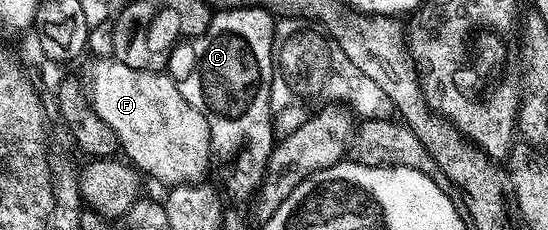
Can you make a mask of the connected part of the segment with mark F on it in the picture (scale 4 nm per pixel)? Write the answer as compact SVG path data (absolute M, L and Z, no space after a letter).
M109 57L97 59L89 67L87 99L95 114L116 133L124 158L148 178L150 175L161 183L169 183L168 185L194 183L206 178L205 170L209 167L209 159L211 160L209 126L199 109L187 105L172 74L131 69L126 63L118 63Z

